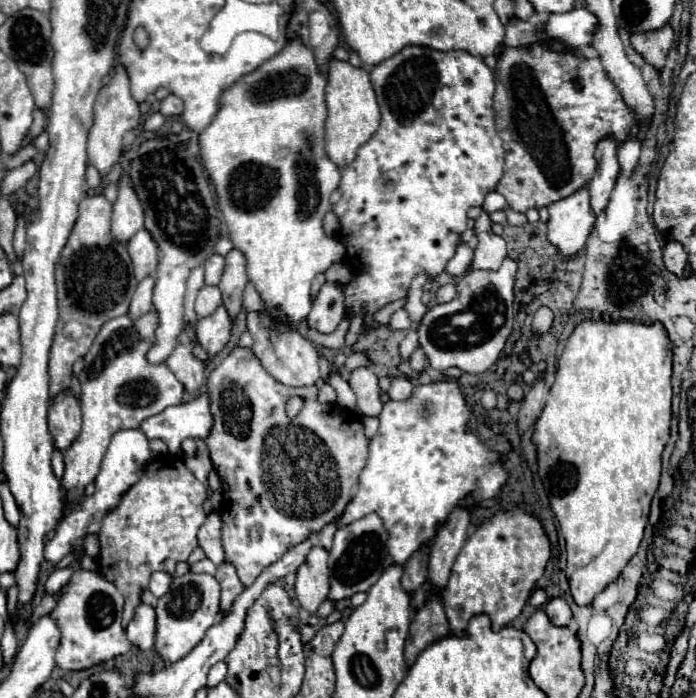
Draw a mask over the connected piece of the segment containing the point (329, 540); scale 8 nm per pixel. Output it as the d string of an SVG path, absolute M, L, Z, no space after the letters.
M334 519L334 523L328 523L328 525L320 531L320 545L327 551L329 551L333 545L336 523L338 523L338 519Z

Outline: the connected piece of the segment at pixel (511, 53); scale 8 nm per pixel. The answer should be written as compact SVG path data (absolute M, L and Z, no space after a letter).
M542 43L516 49L506 47L498 57L496 75L506 87L506 99L494 101L496 127L506 149L504 177L496 191L504 195L508 207L518 213L548 207L550 203L586 187L598 167L594 159L598 141L612 137L620 145L630 139L632 129L636 127L636 113L624 103L598 57L578 59L572 53L550 51Z

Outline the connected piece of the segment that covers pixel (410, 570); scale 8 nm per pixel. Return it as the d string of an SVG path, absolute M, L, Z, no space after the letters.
M428 547L414 553L412 559L402 567L402 571L402 587L408 595L412 595L428 577Z

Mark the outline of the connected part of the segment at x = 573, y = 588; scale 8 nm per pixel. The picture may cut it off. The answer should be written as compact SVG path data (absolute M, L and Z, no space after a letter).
M586 319L574 329L558 359L556 381L534 427L534 443L538 445L538 475L566 539L570 593L580 607L590 605L620 575L642 541L650 501L658 489L660 455L670 437L670 377L672 343L662 323L646 327L632 321L610 323Z

